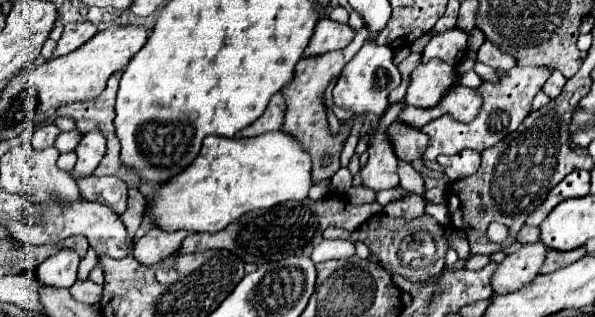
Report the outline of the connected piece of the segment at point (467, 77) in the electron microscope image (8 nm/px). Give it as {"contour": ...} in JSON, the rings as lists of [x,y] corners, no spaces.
{"contour":[[[457,70],[457,85],[475,88],[478,87],[482,81],[483,79],[473,70],[469,70],[467,72],[460,72]]]}

